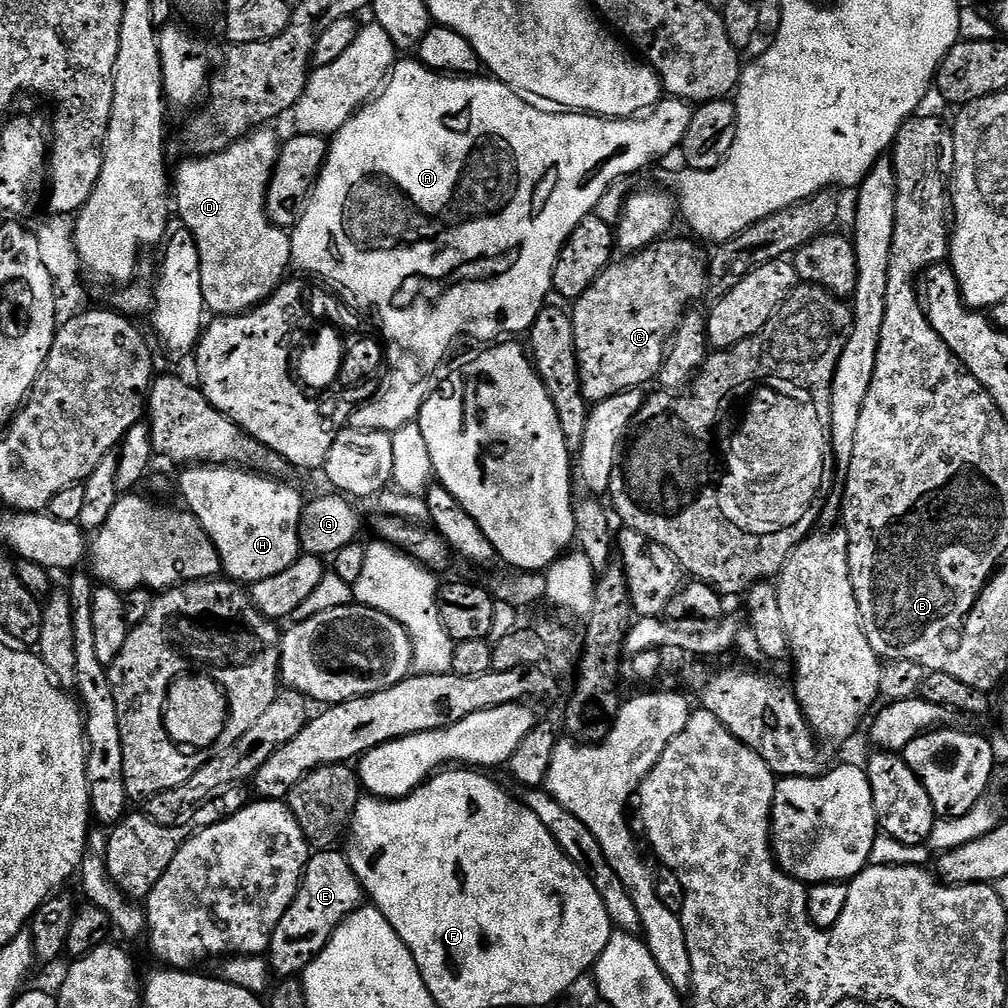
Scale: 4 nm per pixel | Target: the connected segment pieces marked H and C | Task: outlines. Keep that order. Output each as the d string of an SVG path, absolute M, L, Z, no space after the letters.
M201 464L185 467L181 472L184 473L180 476L180 492L188 503L185 504L187 511L196 517L202 530L206 530L214 542L223 571L233 581L251 586L262 578L274 578L274 574L282 574L286 566L300 557L300 516L304 512L306 500L300 497L298 489L291 488L283 479L262 476L239 466Z
M661 238L655 244L649 244L647 248L641 248L639 252L629 255L628 260L613 262L609 264L606 271L601 274L598 279L590 286L590 290L586 290L586 294L582 294L571 305L570 315L572 317L572 347L574 349L574 359L578 369L578 379L580 381L580 393L584 399L589 402L605 400L619 392L625 392L631 388L644 388L648 383L655 381L660 374L660 367L666 355L666 345L671 341L672 335L676 332L676 327L680 325L680 319L683 318L685 312L689 311L690 306L695 300L704 300L708 291L708 266L706 256L703 256L694 245L693 241L688 240L672 240L673 238Z

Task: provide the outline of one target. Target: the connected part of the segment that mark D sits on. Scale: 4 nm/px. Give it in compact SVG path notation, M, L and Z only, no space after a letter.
M264 126L259 130L253 130L246 136L234 141L228 148L224 148L221 152L215 152L212 156L198 156L195 158L187 158L180 164L180 169L174 172L174 212L180 215L179 223L187 228L193 235L194 242L197 244L198 257L201 258L201 280L202 280L202 298L204 299L205 309L209 313L216 316L237 316L239 312L249 312L251 308L257 308L259 304L270 299L277 288L284 283L287 268L293 267L292 263L292 238L285 229L279 228L277 224L273 224L268 217L268 183L272 180L272 171L276 168L276 158L278 155L278 139L271 132L271 127Z

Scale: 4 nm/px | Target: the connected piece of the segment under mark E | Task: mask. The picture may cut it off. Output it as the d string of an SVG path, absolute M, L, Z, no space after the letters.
M316 850L309 855L298 894L294 902L290 902L286 914L282 914L282 922L278 922L270 938L266 959L277 977L299 977L305 966L324 949L326 942L330 942L337 926L365 903L364 887L358 882L347 855L336 851Z

